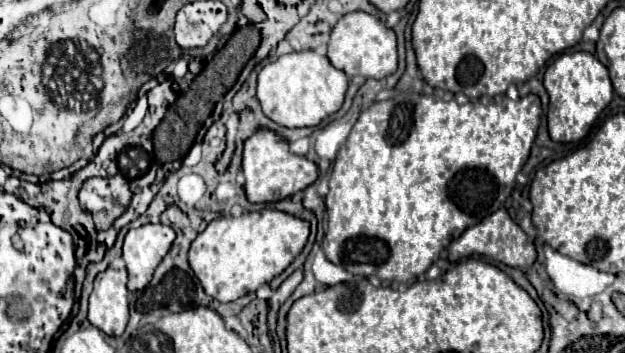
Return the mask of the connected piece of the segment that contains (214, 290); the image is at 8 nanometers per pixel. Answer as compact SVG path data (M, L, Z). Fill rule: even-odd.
M268 207L240 217L220 217L194 239L188 253L190 267L210 297L220 303L236 301L280 275L304 249L308 233L308 221Z

